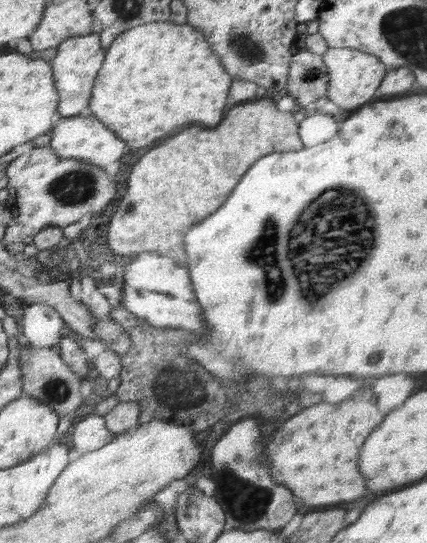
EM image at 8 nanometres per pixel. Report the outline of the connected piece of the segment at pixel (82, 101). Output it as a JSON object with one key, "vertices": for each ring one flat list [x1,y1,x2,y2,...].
{"vertices":[[100,33,75,36,59,46,59,55,51,61,56,84,61,94,59,115,63,118,76,117,88,113,100,71,107,59,107,49]]}

